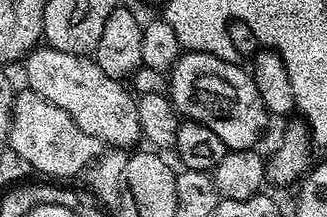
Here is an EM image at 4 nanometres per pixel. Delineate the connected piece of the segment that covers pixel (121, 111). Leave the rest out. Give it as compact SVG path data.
M39 47L30 54L26 65L27 77L31 80L29 88L49 103L61 107L85 135L115 149L131 151L138 146L135 144L140 143L143 133L138 122L136 98L122 80L105 75L90 56L78 57L50 47Z

